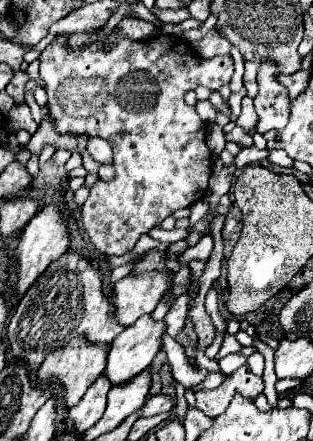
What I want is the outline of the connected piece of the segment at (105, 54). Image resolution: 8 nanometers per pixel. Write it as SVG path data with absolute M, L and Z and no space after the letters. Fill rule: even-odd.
M112 33L108 37L108 41L112 41L112 47L110 49L104 49L104 41L100 41L100 43L86 45L86 47L82 47L78 51L66 51L66 47L64 47L64 35L58 35L50 43L50 47L44 49L44 53L40 57L40 77L46 83L48 109L50 109L50 115L54 117L54 121L56 121L56 131L58 133L74 133L74 135L86 133L88 137L102 137L102 139L106 139L112 145L112 151L114 151L114 163L112 165L114 165L116 173L114 173L114 177L110 181L98 181L98 183L94 183L90 187L90 197L82 205L84 229L86 229L90 241L104 255L112 257L112 255L130 253L134 249L134 245L138 243L140 235L148 235L150 229L158 227L174 211L184 209L184 207L190 207L192 203L196 203L198 199L202 199L206 195L208 179L210 179L210 173L212 173L212 169L210 169L210 165L212 165L212 159L210 159L212 153L210 153L210 149L208 149L208 145L206 144L207 125L202 123L194 107L184 103L184 95L186 95L186 91L192 91L198 85L206 85L208 89L220 89L222 85L228 85L230 83L230 77L234 73L234 67L232 67L232 57L230 55L226 55L226 57L212 57L212 59L200 59L200 57L196 57L196 53L190 49L190 45L184 39L180 39L180 37L152 37L152 39L142 39L142 41L118 39L118 43L116 43L116 33ZM90 79L102 79L102 83L106 87L106 91L104 91L106 95L84 95L84 81L90 81Z

